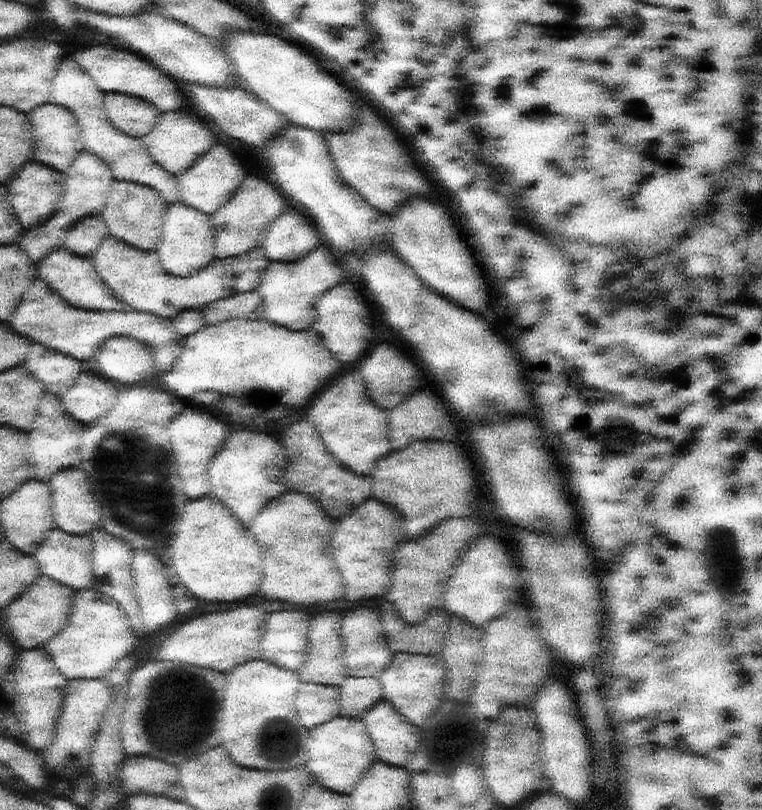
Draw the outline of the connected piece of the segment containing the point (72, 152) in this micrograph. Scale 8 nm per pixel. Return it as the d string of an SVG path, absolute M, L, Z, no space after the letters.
M52 103L43 104L29 115L33 118L34 132L37 132L38 135L35 160L60 172L65 171L68 166L72 166L76 155L84 150L84 135L82 125L78 122L78 116L75 116L70 108Z

